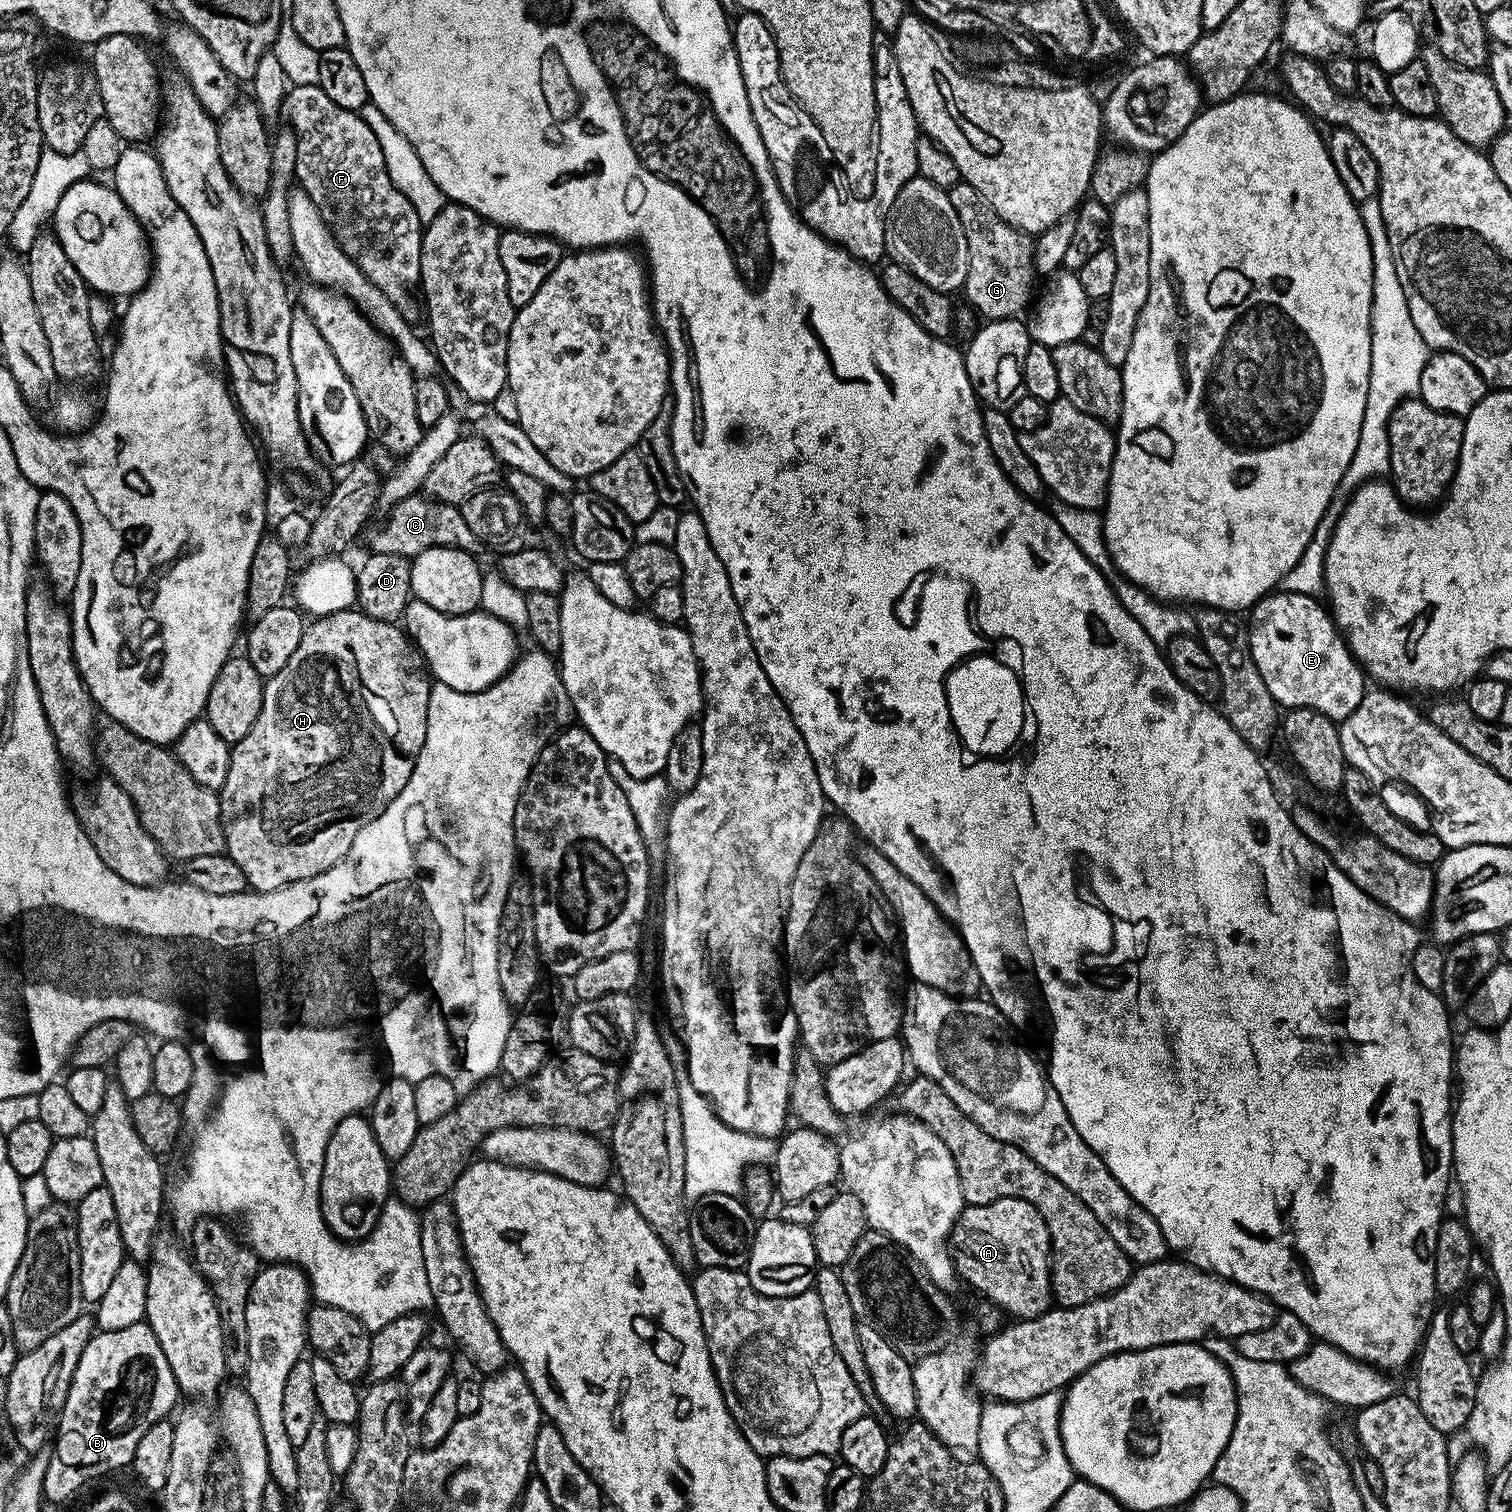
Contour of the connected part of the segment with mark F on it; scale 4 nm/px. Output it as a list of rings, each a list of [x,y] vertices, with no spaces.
[[[294,84],[284,95],[283,115],[296,132],[299,187],[310,194],[334,234],[338,246],[390,298],[405,320],[415,321],[418,300],[408,288],[420,282],[420,251],[424,239],[416,208],[394,186],[374,130],[359,114],[330,102],[319,84]]]

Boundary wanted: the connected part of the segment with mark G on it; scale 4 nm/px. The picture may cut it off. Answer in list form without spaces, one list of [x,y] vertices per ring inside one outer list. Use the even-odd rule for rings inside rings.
[[[961,182],[947,189],[947,194],[950,206],[958,210],[958,222],[962,222],[962,230],[966,234],[968,273],[964,279],[962,292],[963,295],[968,295],[967,303],[977,313],[980,311],[985,321],[1011,320],[1019,317],[1020,311],[1028,303],[1028,307],[1033,303],[1032,283],[1038,280],[1033,237],[1007,224],[980,197],[974,186]]]

